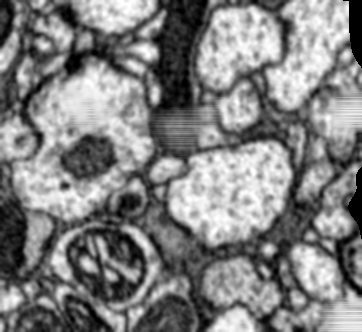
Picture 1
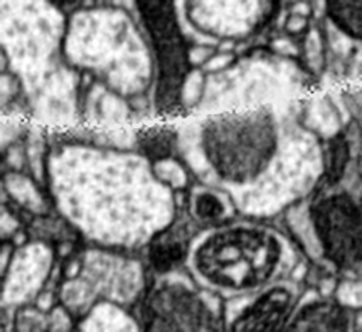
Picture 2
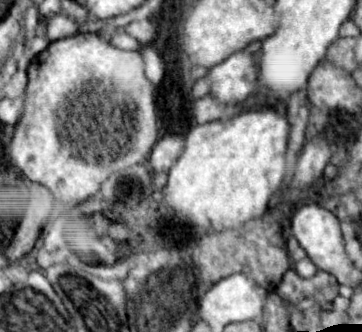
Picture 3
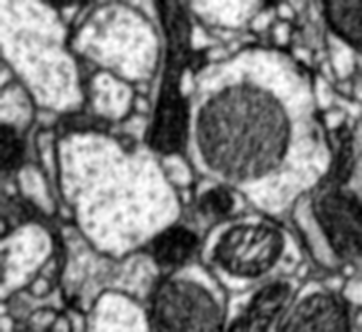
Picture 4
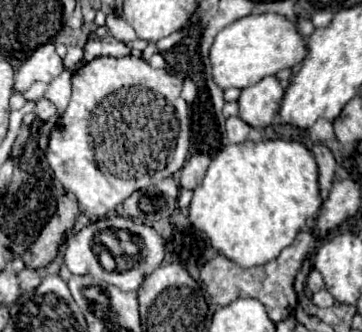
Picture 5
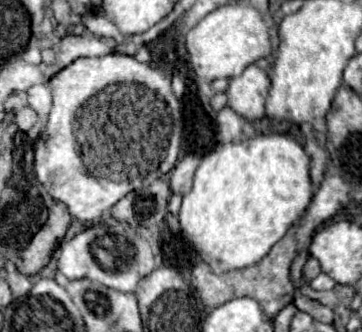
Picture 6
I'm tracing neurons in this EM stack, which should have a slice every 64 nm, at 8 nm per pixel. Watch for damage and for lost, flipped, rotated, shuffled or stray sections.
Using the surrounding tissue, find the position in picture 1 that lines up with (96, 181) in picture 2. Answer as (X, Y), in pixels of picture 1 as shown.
(243, 178)

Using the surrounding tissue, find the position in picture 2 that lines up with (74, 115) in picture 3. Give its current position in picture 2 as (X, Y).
(263, 128)

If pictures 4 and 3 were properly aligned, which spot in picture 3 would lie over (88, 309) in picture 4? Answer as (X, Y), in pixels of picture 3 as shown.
(258, 294)

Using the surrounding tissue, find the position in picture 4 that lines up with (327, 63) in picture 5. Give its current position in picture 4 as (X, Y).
(54, 56)

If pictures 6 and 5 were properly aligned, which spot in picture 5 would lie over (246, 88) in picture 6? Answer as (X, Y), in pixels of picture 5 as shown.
(256, 100)

